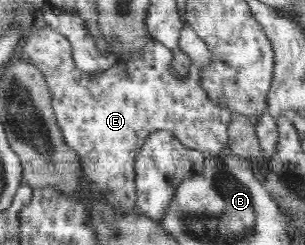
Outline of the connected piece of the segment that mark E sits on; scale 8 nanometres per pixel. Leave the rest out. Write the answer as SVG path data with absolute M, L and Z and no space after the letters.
M40 22L29 36L23 38L17 52L17 58L26 58L43 73L63 140L80 158L82 180L90 184L94 192L104 194L104 200L114 208L115 212L120 210L122 214L127 214L137 210L135 161L139 149L151 133L167 131L183 146L216 156L228 146L229 122L235 112L215 106L199 86L199 73L211 62L209 47L186 24L180 31L179 49L191 59L191 66L183 78L177 77L171 71L171 58L173 58L171 51L166 51L164 45L155 40L147 42L141 53L127 58L126 61L117 61L111 68L99 71L99 74L94 74L94 71L79 72L71 55L69 39Z

